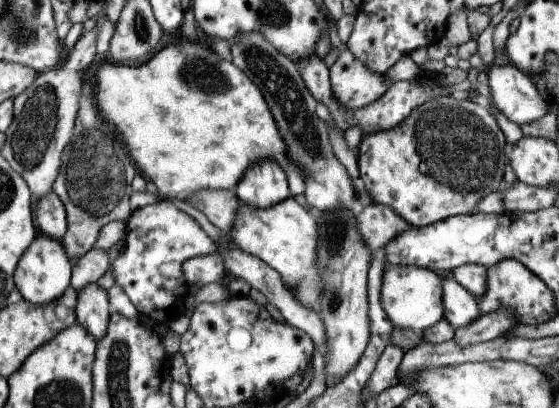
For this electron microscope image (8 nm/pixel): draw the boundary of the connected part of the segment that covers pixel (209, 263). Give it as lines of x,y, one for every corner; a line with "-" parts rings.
218,254
196,256
182,263
184,279
189,284
206,285
216,283
225,277
227,268

